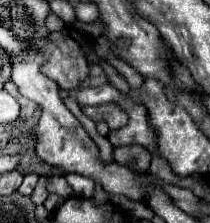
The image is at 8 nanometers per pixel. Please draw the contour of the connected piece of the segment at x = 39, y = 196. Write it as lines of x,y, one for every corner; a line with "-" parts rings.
40,177
40,181
38,181
38,185
36,185
36,189
34,189
34,193
32,193
32,201
34,201
34,205
42,205
44,201
46,201
46,197
48,197
48,191
46,191
46,181
48,181
48,177

